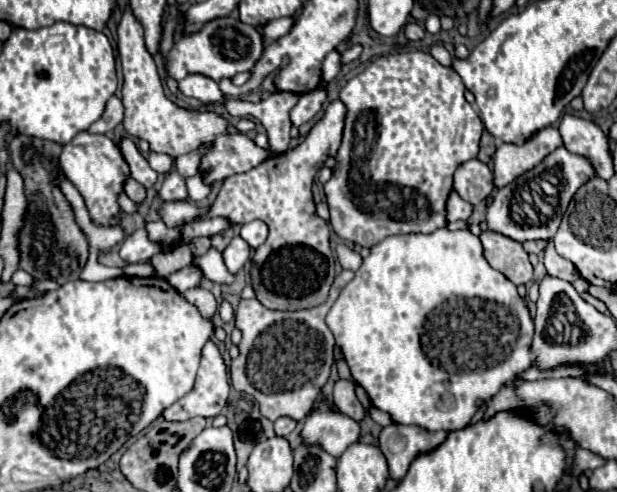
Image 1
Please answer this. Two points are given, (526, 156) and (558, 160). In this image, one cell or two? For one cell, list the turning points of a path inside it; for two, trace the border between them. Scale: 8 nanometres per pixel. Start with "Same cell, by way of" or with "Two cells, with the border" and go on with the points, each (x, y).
Two cells, with the border (502, 188), (511, 184), (522, 174), (533, 170), (533, 167), (543, 162), (544, 158), (552, 154), (554, 150), (565, 147)

